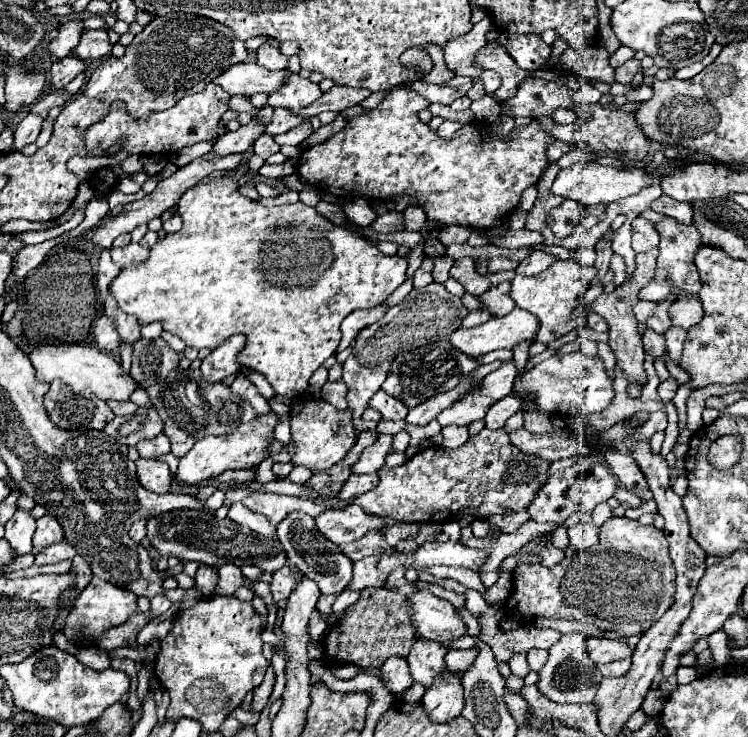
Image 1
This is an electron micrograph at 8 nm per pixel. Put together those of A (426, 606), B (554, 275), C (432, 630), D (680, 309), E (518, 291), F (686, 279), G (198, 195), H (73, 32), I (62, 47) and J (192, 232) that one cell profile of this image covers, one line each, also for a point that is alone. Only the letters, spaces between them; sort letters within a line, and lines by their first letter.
A C
B E
D
F
G J
H I

